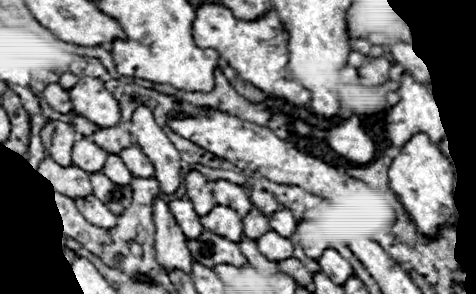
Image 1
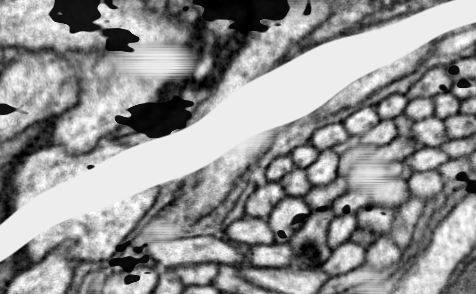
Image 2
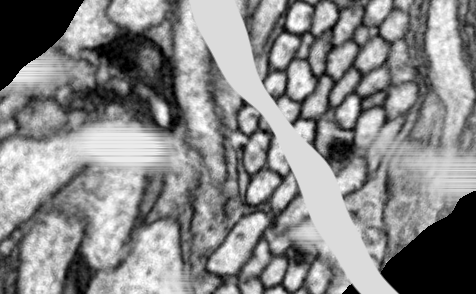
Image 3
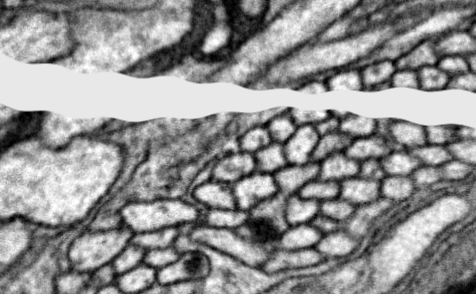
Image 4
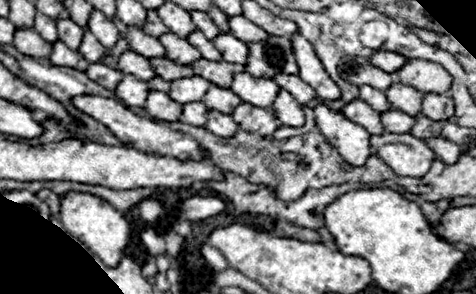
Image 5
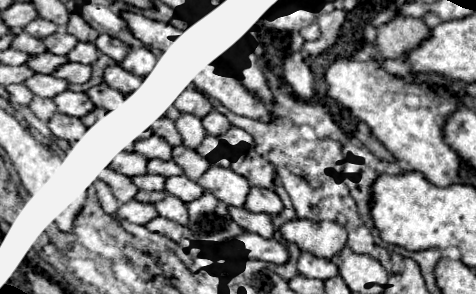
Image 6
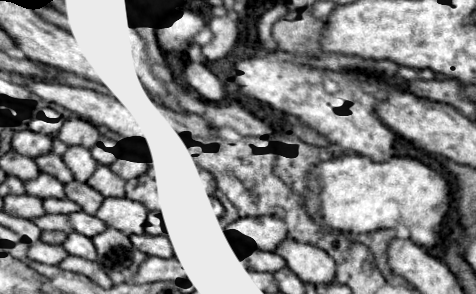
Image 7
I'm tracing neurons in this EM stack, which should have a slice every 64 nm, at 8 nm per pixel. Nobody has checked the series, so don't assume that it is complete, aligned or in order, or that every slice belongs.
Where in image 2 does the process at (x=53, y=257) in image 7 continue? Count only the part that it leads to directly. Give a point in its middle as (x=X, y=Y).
(x=384, y=252)

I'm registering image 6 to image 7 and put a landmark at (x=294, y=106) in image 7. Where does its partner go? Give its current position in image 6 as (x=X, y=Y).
(x=370, y=115)

